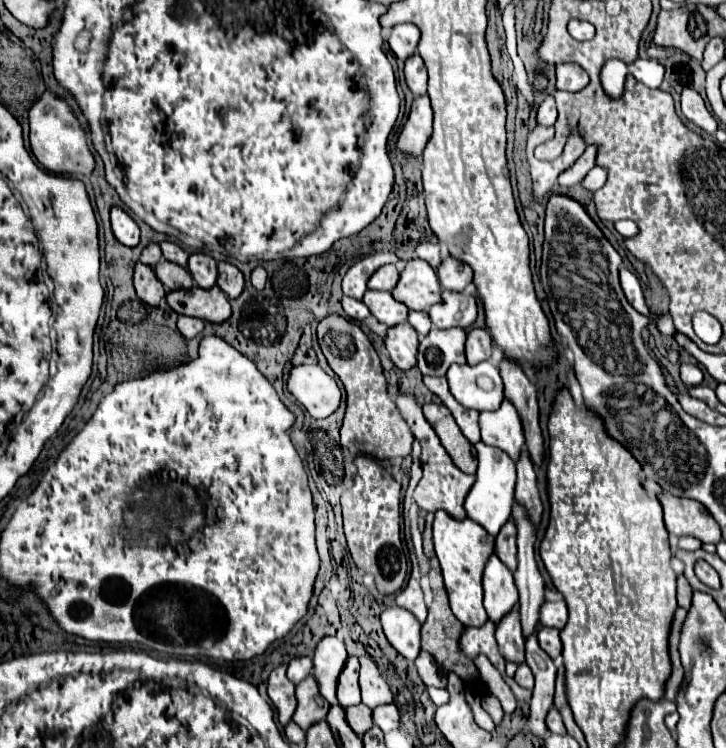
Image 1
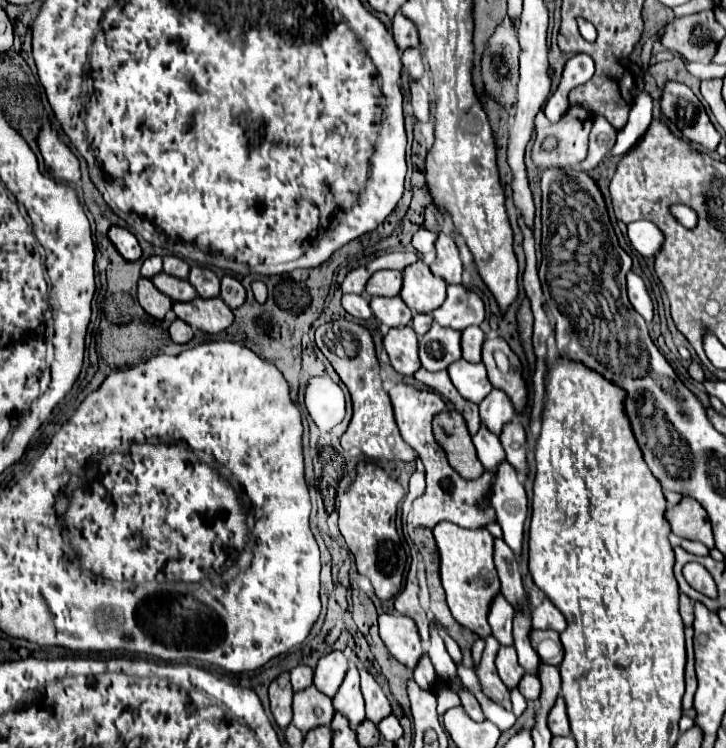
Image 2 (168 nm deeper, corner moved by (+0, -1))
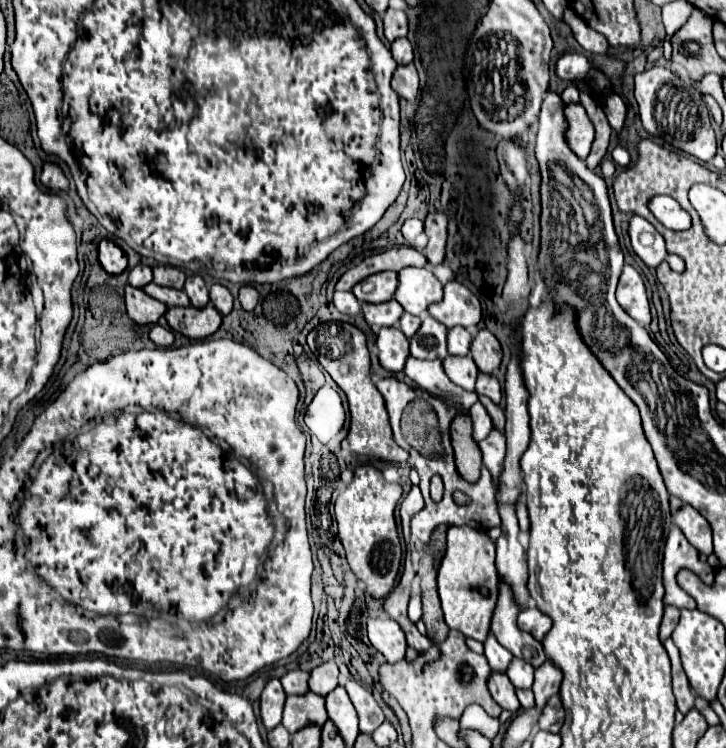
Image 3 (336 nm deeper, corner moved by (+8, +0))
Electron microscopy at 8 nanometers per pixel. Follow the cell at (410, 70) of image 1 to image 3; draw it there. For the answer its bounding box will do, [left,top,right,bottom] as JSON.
[390,38,414,64]

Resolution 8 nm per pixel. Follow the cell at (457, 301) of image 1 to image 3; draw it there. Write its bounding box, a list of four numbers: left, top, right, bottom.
[428,282,480,328]

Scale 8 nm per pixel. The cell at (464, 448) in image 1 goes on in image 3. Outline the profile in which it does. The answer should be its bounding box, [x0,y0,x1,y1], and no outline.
[450,414,482,482]

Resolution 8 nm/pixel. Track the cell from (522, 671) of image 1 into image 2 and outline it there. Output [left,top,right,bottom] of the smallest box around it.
[518,675,540,701]

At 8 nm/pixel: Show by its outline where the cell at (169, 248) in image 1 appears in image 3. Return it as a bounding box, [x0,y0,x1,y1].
[154,266,186,288]

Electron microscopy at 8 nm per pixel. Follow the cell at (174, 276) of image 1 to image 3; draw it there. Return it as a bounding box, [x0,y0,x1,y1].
[142,282,190,308]

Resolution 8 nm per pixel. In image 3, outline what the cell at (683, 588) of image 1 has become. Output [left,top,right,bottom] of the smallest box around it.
[660,606,680,642]

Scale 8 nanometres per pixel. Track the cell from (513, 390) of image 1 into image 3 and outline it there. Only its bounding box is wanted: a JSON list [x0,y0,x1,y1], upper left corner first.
[470,330,502,372]

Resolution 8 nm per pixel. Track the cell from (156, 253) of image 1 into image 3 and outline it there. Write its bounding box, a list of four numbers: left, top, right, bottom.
[128,264,152,288]

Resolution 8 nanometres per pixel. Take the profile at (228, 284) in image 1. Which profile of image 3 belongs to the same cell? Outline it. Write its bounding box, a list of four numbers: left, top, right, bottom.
[210,284,232,316]

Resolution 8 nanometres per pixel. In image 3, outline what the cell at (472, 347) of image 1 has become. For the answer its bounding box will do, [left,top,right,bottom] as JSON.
[448,326,472,356]

